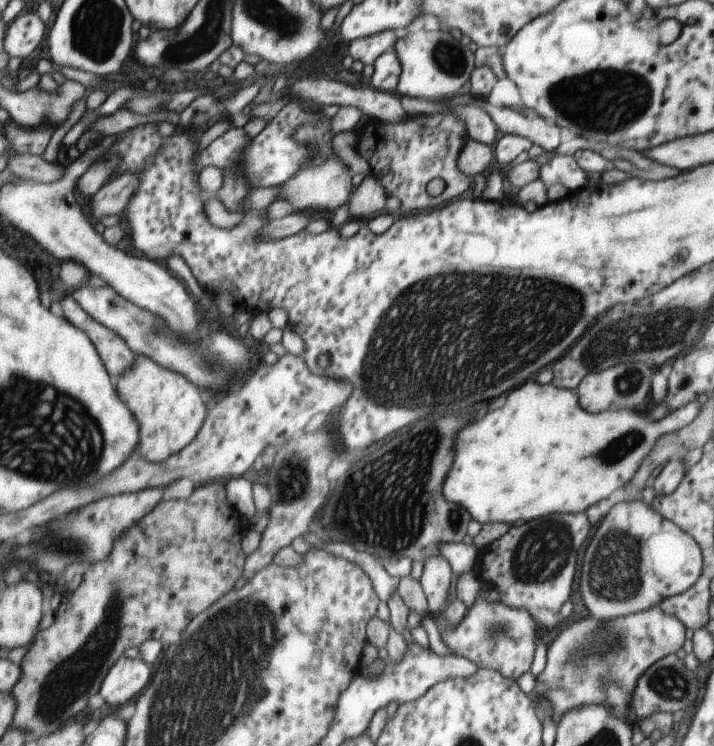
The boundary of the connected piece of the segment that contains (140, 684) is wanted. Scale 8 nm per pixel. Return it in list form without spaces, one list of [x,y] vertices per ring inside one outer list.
[[[122,655],[114,663],[113,668],[109,669],[98,695],[106,704],[120,706],[132,700],[136,694],[140,694],[146,686],[149,686],[148,682],[152,682],[150,678],[154,677],[154,670],[150,670],[150,666],[142,660],[142,657],[133,660]]]

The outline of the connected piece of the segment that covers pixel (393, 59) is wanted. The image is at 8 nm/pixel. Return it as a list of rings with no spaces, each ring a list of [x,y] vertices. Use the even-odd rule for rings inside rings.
[[[394,47],[383,52],[382,56],[373,65],[374,73],[366,81],[366,84],[379,91],[397,94],[397,84],[402,72],[402,64],[396,56]]]

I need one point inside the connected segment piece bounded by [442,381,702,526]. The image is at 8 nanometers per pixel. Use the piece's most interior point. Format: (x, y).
(542, 453)

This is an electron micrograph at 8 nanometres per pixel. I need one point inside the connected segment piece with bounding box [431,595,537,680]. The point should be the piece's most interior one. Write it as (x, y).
(496, 637)

